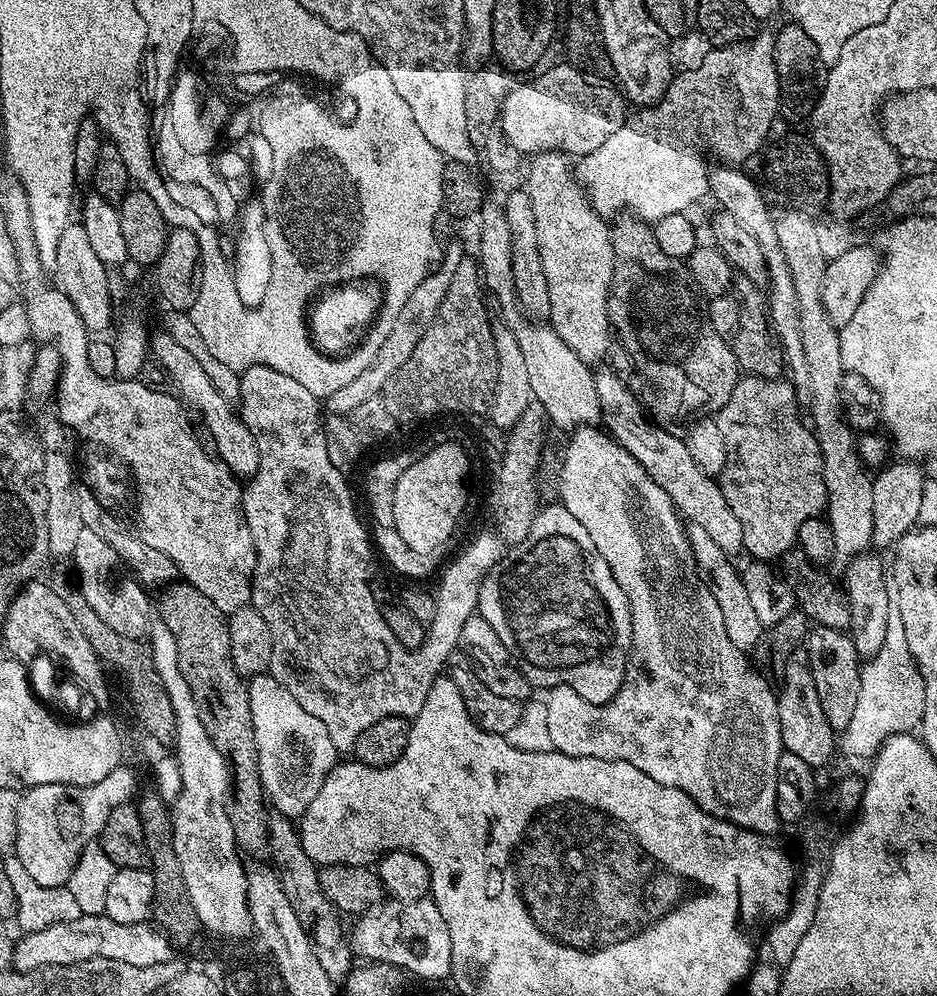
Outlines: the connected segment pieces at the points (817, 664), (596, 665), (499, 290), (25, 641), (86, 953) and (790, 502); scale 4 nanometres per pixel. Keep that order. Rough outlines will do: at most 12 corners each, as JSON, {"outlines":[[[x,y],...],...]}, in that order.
{"outlines":[[[816,626],[802,644],[818,706],[843,730],[856,705],[849,635]],[[563,506],[488,571],[478,614],[524,672],[605,704],[628,603]],[[481,203],[478,263],[518,336],[531,399],[567,430],[599,421],[589,365],[525,318],[510,226]],[[28,581],[2,622],[7,651],[54,654],[103,697],[97,645],[51,583]],[[103,914],[25,931],[11,967],[172,964],[151,923]],[[741,375],[715,413],[722,498],[772,562],[828,503],[788,380]]]}

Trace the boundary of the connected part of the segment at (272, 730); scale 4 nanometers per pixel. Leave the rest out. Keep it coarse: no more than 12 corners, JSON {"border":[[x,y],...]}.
{"border":[[270,674],[247,686],[267,803],[299,818],[336,767],[326,726]]}

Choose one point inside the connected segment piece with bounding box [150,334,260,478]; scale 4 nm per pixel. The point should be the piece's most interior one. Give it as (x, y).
(236, 447)

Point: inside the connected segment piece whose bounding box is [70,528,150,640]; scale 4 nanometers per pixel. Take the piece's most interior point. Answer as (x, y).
(121, 605)

